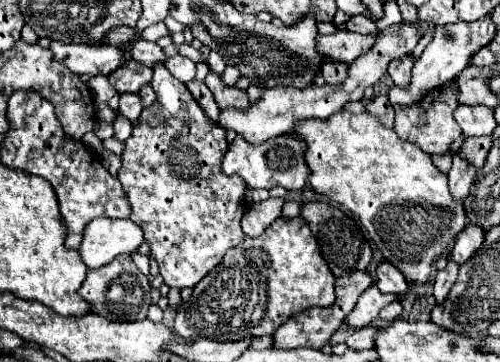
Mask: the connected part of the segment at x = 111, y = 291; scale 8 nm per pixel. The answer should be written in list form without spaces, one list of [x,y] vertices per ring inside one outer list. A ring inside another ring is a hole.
[[[119,255],[119,259],[113,259],[107,267],[99,267],[99,271],[87,271],[87,279],[81,285],[79,295],[93,303],[93,313],[123,323],[147,317],[147,307],[151,305],[149,289],[149,279],[137,269],[131,255]]]

